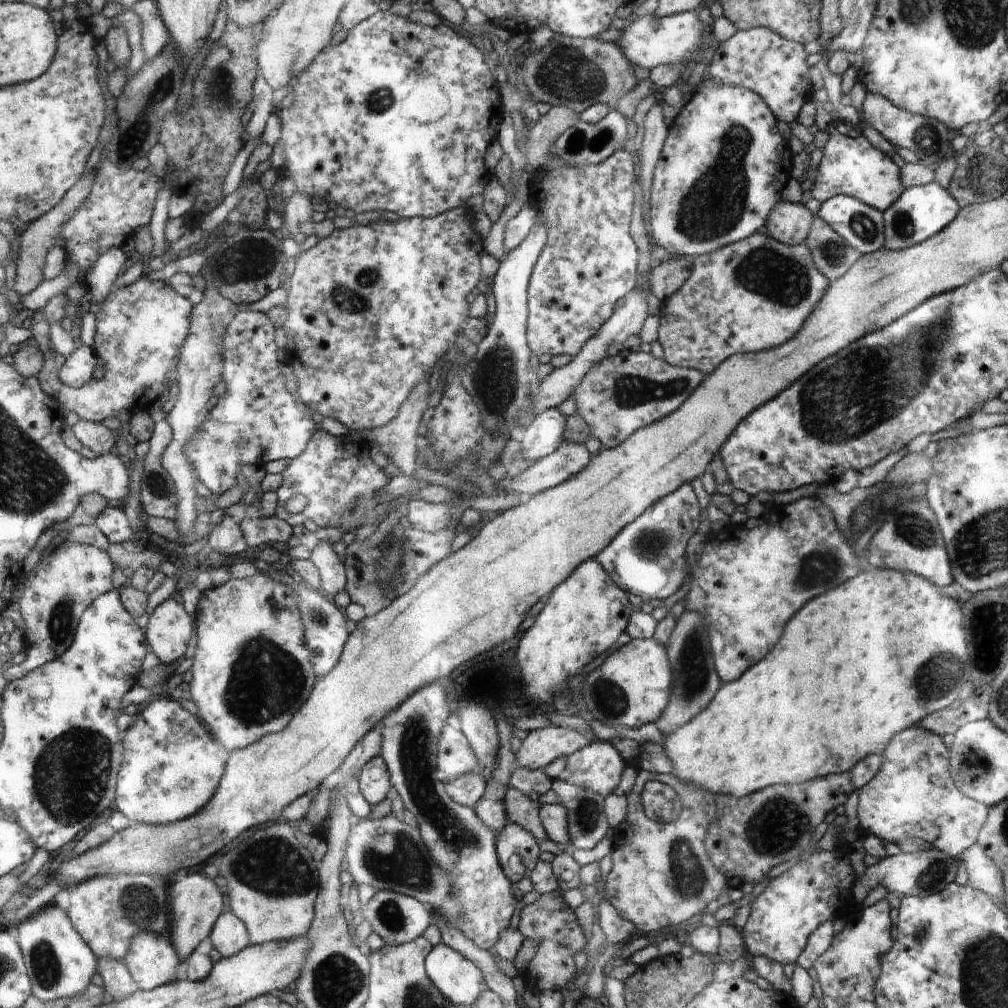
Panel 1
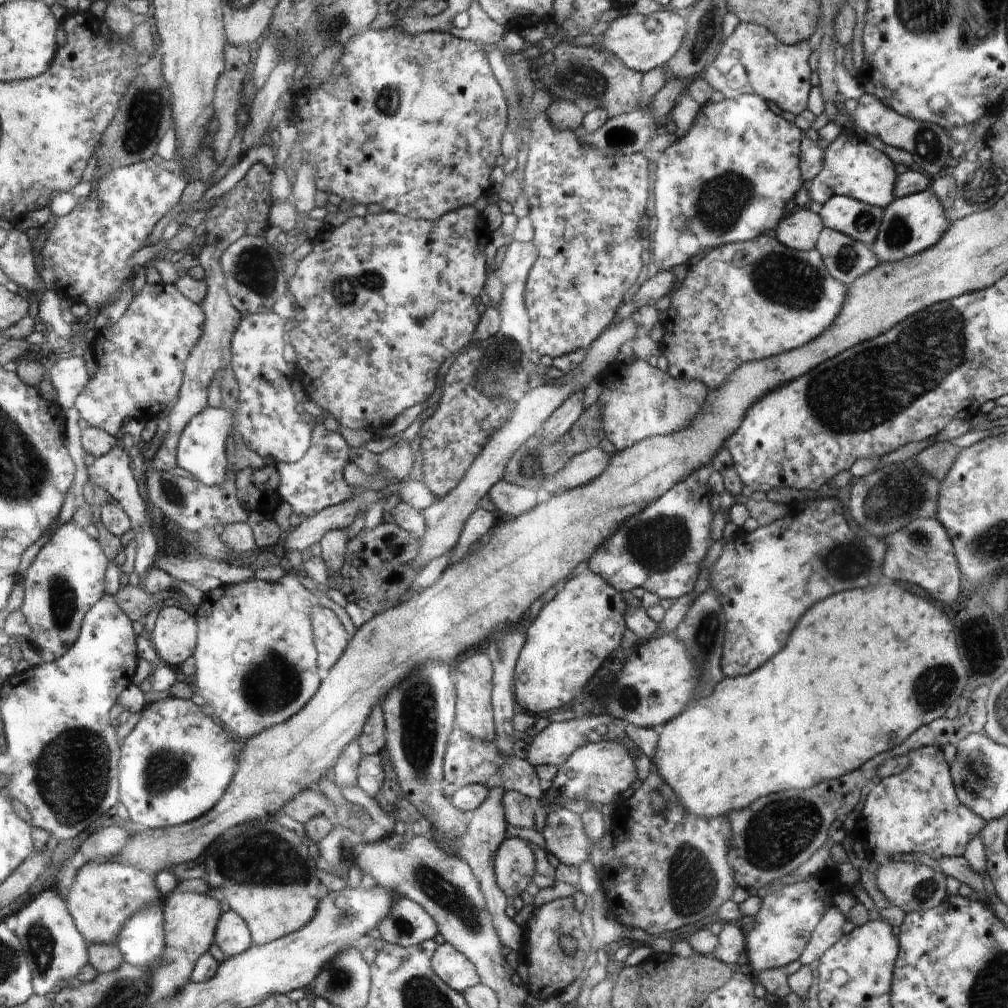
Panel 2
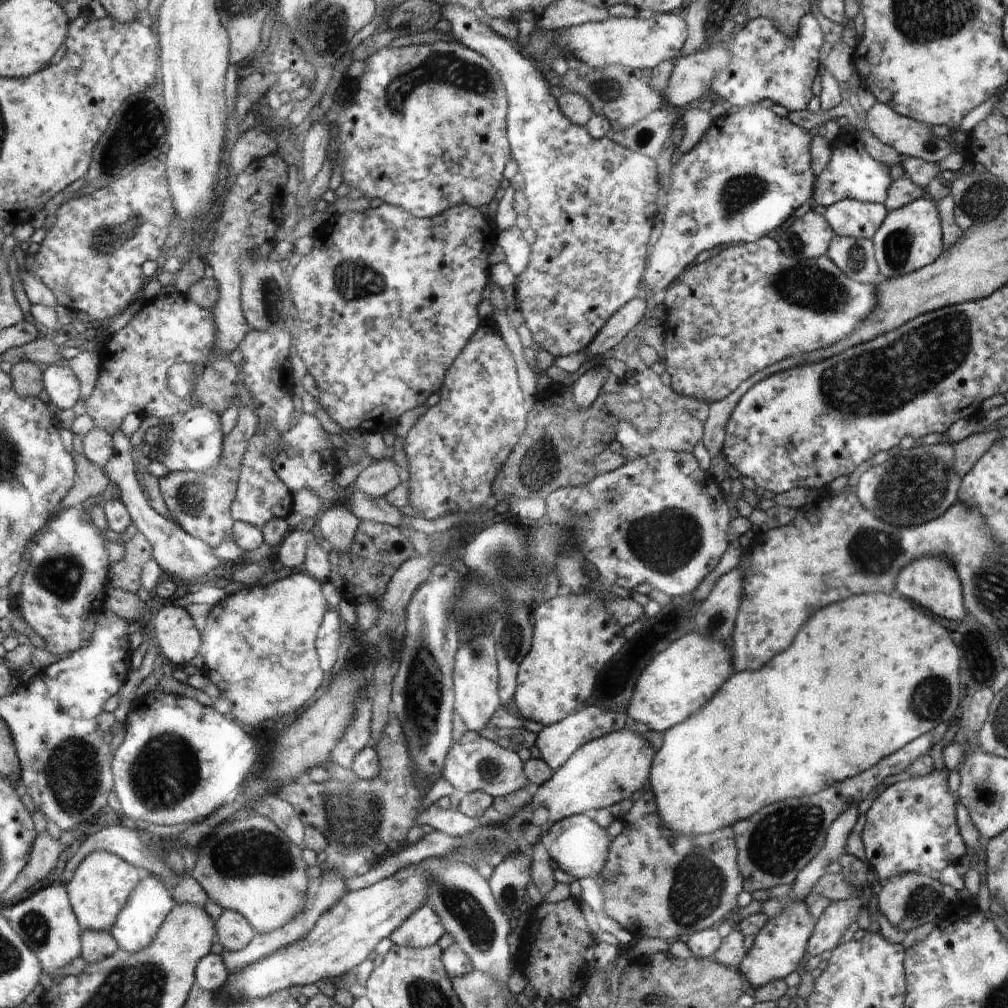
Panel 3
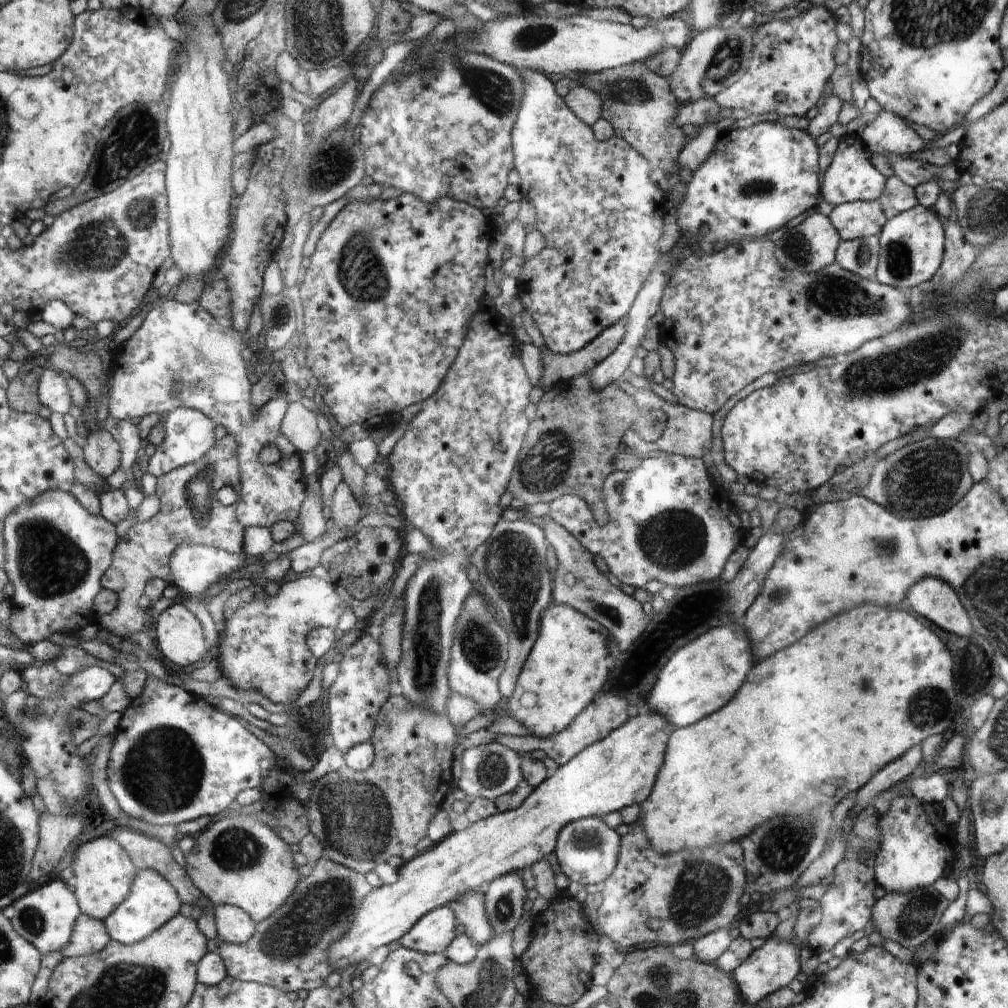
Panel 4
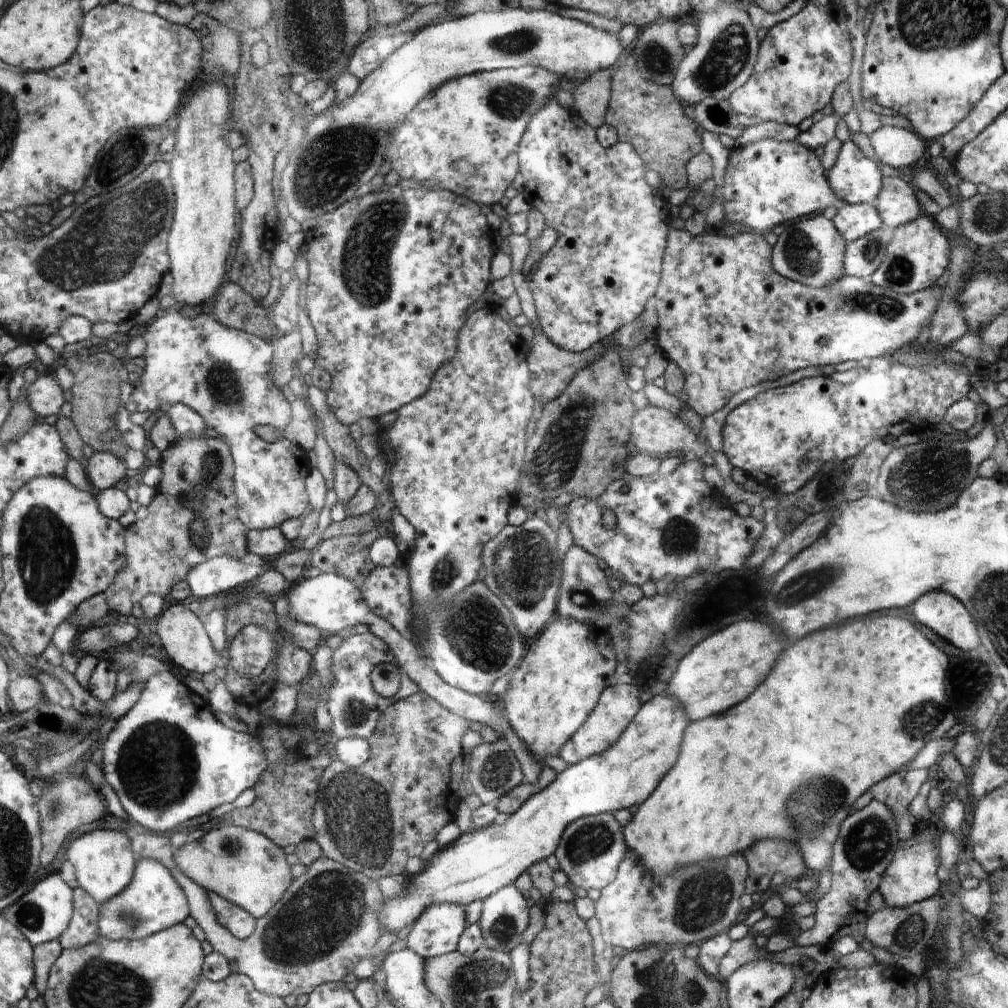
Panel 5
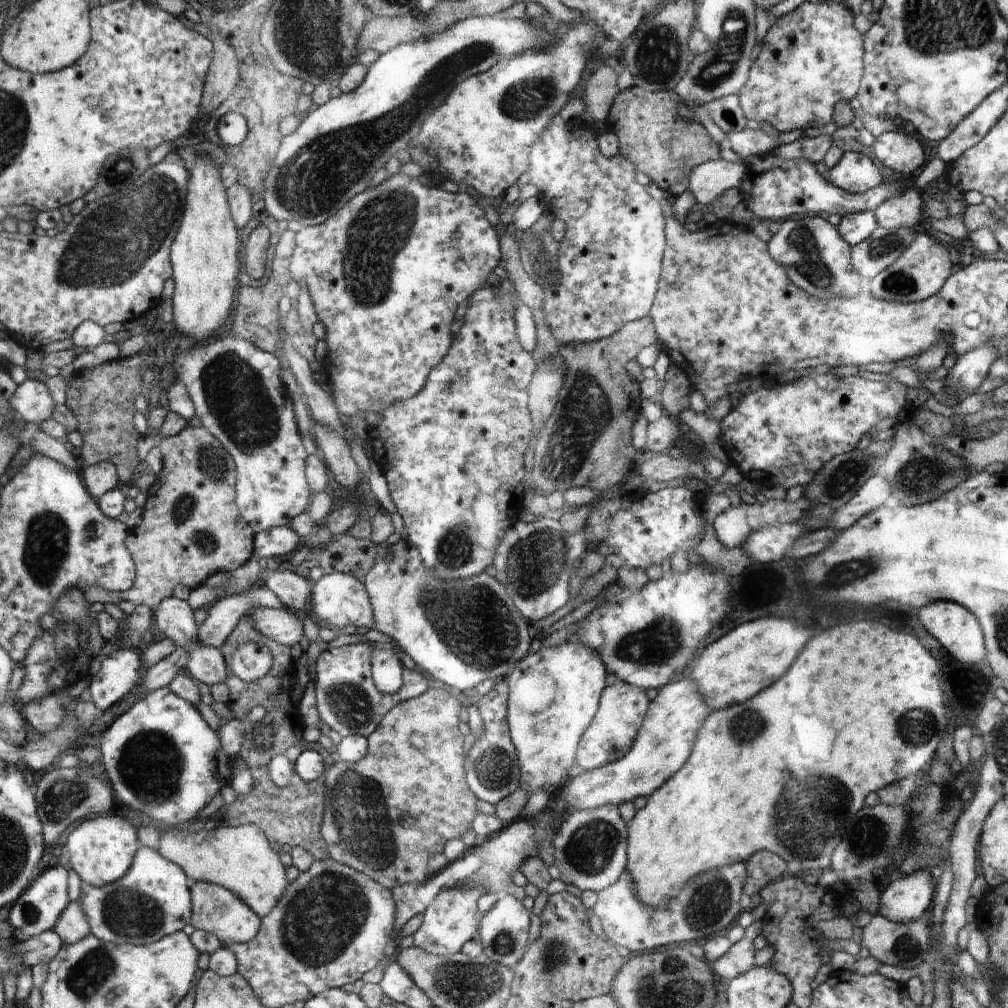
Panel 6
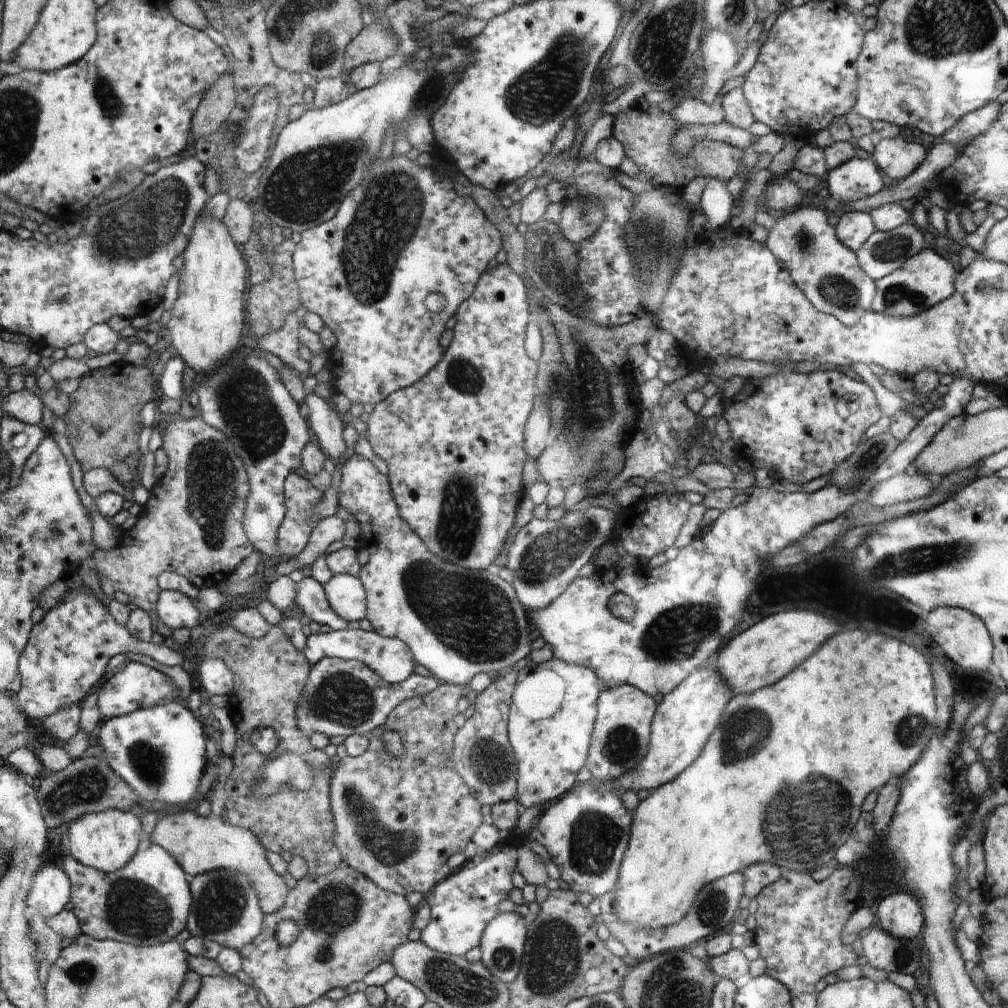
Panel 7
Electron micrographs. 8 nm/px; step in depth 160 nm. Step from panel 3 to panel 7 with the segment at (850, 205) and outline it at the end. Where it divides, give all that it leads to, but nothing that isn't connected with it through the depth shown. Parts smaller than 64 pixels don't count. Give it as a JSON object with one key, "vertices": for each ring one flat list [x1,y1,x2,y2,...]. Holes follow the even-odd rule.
{"vertices":[[851,210,842,214,834,227,838,240,856,253,877,232,876,224,869,213]]}

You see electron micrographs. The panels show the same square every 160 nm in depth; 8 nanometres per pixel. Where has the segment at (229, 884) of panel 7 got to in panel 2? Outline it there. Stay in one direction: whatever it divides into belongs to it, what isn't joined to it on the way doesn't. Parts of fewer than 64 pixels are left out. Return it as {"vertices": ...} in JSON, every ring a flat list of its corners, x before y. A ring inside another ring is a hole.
{"vertices":[[232,909,224,911,217,922,216,943,228,958,248,950,253,939,245,919]]}

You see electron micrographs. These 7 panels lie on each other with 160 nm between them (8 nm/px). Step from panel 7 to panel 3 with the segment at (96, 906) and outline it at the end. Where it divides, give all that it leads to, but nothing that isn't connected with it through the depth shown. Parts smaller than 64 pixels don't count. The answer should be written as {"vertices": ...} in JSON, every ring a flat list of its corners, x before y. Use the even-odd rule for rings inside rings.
{"vertices":[[145,873,140,884,132,890,124,909,118,914,116,923,109,930,116,940,119,948,130,954,138,953,153,944,154,938,160,932,170,910,173,910,175,901,171,897,171,891,165,887,160,879]]}

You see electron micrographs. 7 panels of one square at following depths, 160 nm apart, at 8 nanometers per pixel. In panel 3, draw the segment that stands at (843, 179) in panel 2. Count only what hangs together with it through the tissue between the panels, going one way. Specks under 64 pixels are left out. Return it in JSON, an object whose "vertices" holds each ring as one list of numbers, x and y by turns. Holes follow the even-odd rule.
{"vertices":[[843,137,832,144,832,155,826,169,818,176,817,186,814,186,814,206,825,207,834,205,845,199,855,199,868,203,884,203,888,196,888,188,893,182,888,164,881,164,866,152,864,144,852,142,844,144]]}

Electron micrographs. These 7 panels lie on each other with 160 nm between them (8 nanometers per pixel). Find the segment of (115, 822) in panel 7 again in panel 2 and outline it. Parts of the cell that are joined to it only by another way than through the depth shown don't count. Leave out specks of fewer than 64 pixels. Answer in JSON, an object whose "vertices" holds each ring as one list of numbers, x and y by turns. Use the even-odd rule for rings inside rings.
{"vertices":[[92,862,92,864,84,864,78,870,65,901,68,903,77,929,81,931,87,944,116,944,114,938,117,940,128,918,143,909,143,906,160,900,160,896,152,876,148,876,144,870,138,870,128,864,124,866,118,862]]}

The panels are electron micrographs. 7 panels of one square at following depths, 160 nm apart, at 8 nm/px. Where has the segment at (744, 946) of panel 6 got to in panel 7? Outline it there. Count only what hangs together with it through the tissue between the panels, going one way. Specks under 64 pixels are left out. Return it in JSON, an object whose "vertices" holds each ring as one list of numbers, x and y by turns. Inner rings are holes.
{"vertices":[[731,949,729,953,709,958,710,967,721,980,732,980,734,986,741,988,750,980,749,960,743,952]]}

